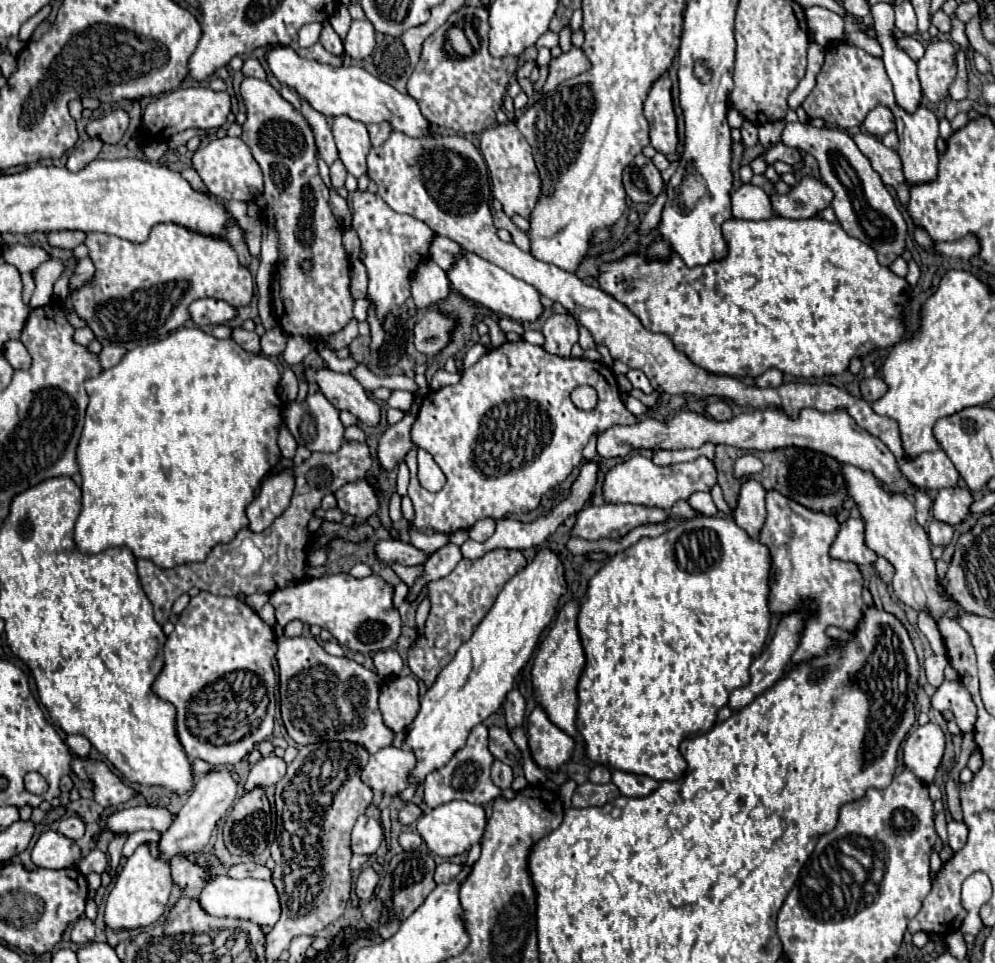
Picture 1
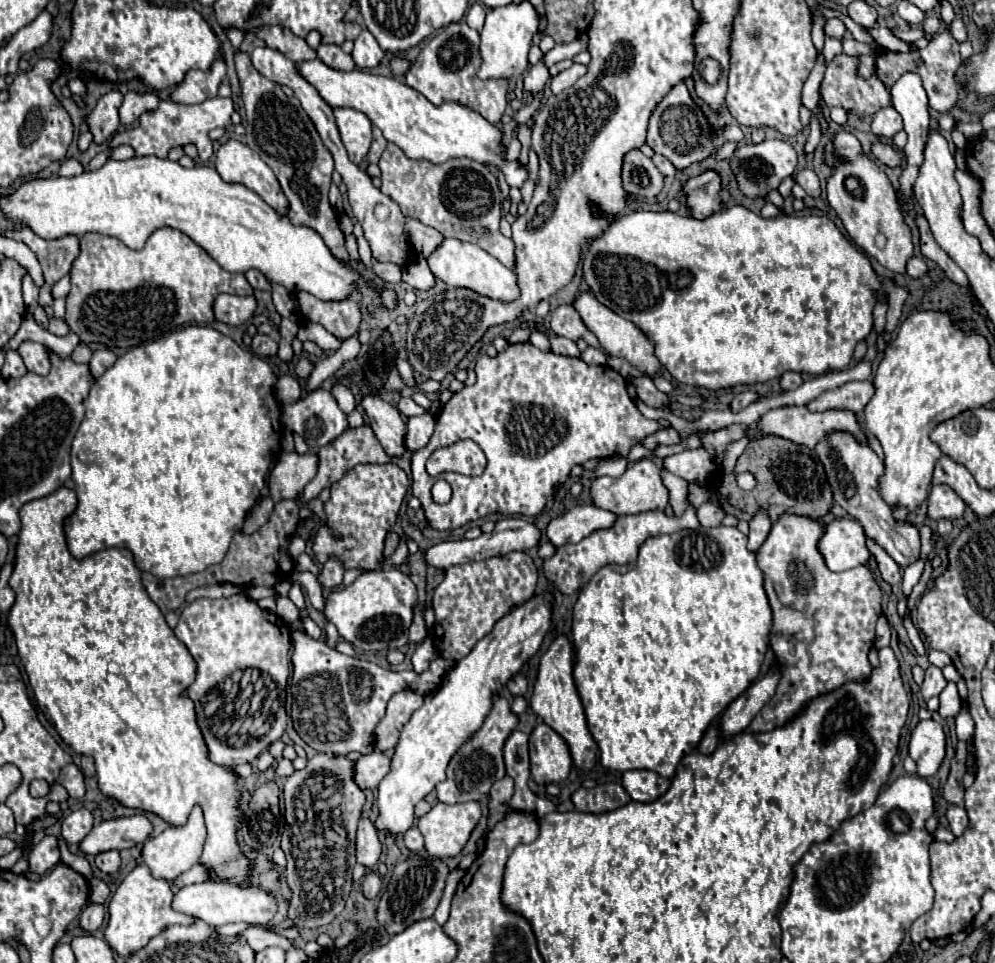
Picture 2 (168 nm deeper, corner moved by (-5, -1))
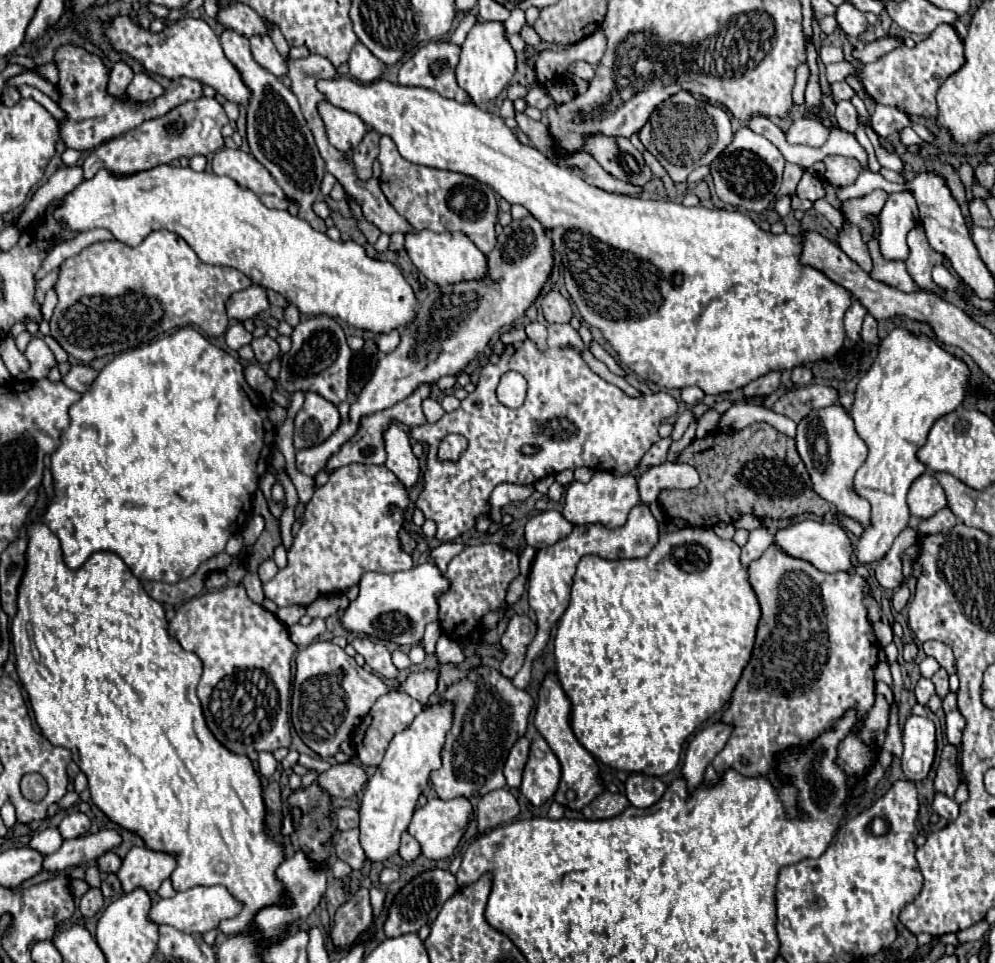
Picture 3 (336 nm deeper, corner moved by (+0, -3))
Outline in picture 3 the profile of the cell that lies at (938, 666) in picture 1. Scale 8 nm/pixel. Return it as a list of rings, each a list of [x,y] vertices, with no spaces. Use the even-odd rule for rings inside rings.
[[[921,677],[915,685],[915,697],[917,697],[917,703],[919,705],[927,705],[927,701],[931,699],[931,695],[935,695],[935,687],[931,683],[931,679],[925,679]]]

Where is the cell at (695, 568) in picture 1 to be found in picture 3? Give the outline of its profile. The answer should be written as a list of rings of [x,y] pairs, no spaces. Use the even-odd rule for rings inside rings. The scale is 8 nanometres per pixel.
[[[659,523],[659,535],[661,537],[657,545],[643,559],[607,561],[597,555],[585,555],[577,565],[577,571],[573,577],[573,589],[571,589],[571,603],[557,623],[557,633],[553,641],[555,643],[555,649],[553,649],[555,667],[557,667],[555,675],[565,695],[571,701],[571,729],[577,741],[591,755],[595,755],[599,761],[603,761],[609,767],[653,775],[653,777],[661,777],[673,771],[679,763],[685,739],[731,701],[731,693],[741,677],[741,671],[745,669],[751,657],[755,631],[757,631],[757,623],[761,617],[759,601],[747,579],[747,569],[739,561],[739,553],[741,553],[739,545],[735,545],[733,541],[719,539],[713,533],[713,529],[707,529],[707,527],[697,527],[697,529],[687,527],[687,529],[667,531],[665,523]]]

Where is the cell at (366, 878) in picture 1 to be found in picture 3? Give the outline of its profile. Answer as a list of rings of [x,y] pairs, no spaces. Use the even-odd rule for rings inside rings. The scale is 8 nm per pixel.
[[[359,889],[347,903],[343,903],[333,919],[331,939],[335,947],[351,947],[357,937],[373,923],[373,909],[369,903],[369,891]]]

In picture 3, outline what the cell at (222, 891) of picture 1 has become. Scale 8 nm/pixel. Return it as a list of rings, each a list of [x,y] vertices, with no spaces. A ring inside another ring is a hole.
[[[211,885],[211,887],[191,887],[187,891],[177,893],[171,899],[159,899],[151,911],[149,911],[149,919],[157,925],[165,923],[171,925],[183,933],[205,933],[211,929],[217,929],[219,921],[223,919],[231,919],[241,911],[241,903],[235,901],[235,897],[223,887],[223,885]]]

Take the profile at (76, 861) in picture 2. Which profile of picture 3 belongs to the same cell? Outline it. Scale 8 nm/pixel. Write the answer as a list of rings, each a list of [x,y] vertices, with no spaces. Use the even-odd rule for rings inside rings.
[[[47,827],[45,831],[35,833],[33,839],[31,839],[31,847],[41,851],[43,855],[49,855],[49,853],[57,851],[61,847],[61,843],[63,843],[63,837],[61,837],[57,827]]]

